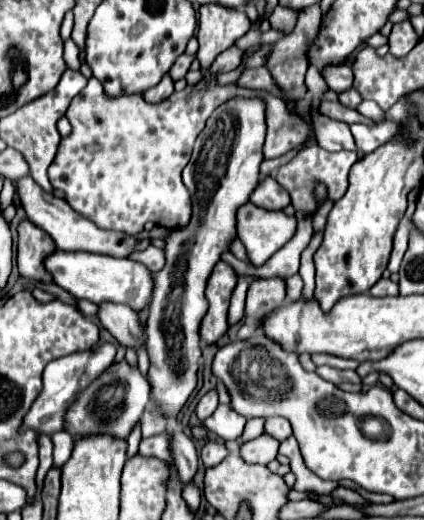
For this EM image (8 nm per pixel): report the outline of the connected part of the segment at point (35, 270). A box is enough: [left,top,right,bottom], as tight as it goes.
[17,220,55,282]

